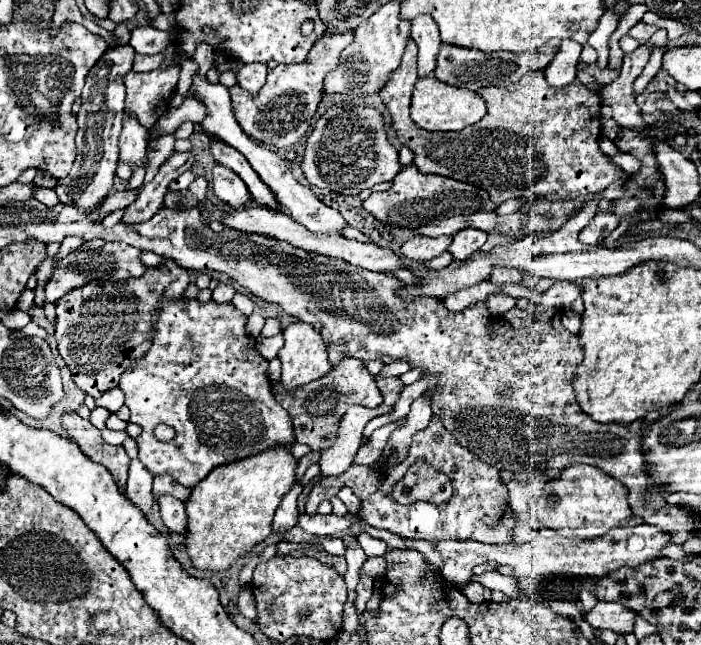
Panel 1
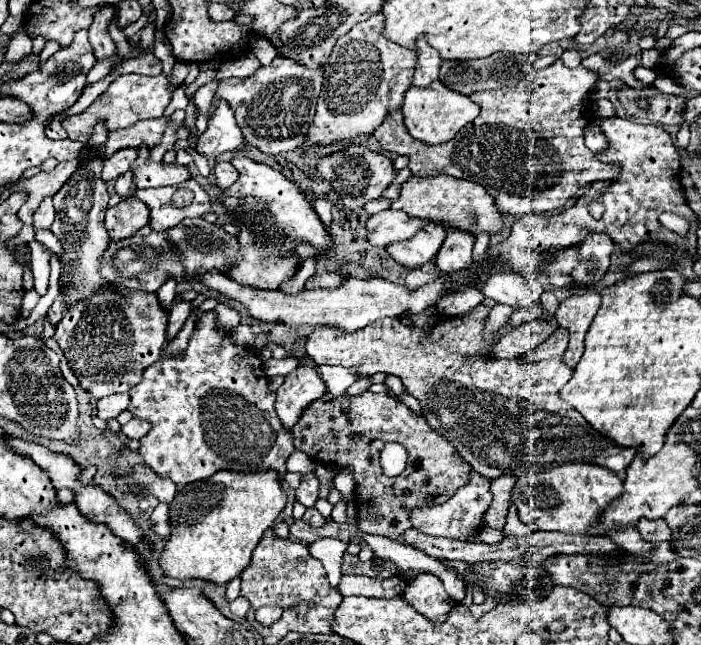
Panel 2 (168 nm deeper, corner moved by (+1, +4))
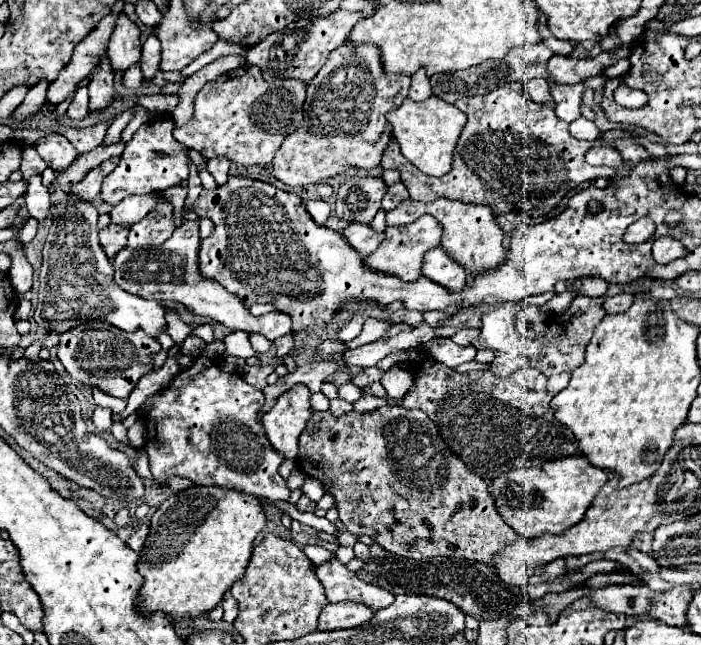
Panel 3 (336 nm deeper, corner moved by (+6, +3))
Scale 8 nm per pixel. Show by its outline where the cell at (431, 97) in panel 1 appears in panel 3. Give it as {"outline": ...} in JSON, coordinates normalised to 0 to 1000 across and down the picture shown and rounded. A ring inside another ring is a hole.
{"outline":[[[619,147],[599,160],[579,153],[565,172],[553,178],[553,191],[559,197],[562,216],[571,225],[573,240],[588,250],[602,268],[631,274],[645,262],[645,237],[665,194],[665,178],[650,163],[642,163]]]}

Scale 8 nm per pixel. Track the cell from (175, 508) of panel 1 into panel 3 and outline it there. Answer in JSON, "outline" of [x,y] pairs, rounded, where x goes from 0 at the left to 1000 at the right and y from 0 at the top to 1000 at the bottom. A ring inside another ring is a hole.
{"outline":[[[203,814],[194,826],[188,826],[188,829],[185,829],[185,836],[180,839],[180,845],[183,845],[188,854],[194,854],[194,857],[197,857],[197,854],[203,851],[203,842],[208,839],[208,823],[211,823],[211,814]]]}

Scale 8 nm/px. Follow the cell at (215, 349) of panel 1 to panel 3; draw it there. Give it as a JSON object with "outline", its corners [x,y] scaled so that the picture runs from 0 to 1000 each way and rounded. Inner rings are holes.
{"outline":[[[280,557],[271,572],[248,584],[243,600],[205,625],[211,665],[205,696],[223,746],[254,736],[280,752],[328,755],[362,771],[411,777],[414,758],[397,733],[402,705],[385,699],[368,647],[374,625],[374,606],[354,597],[340,578],[320,578],[311,557]]]}

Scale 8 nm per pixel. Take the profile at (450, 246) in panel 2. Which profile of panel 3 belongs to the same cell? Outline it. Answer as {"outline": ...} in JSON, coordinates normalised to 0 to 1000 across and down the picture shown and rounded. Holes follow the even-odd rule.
{"outline":[[[622,383],[605,395],[602,426],[636,445],[642,454],[650,454],[665,442],[665,423],[659,414],[653,414],[653,408],[642,408],[642,398],[636,389],[631,389],[631,383]]]}

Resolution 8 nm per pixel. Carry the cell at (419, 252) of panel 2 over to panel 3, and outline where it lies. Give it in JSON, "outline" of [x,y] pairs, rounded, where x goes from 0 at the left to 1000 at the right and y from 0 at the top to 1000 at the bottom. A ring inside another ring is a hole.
{"outline":[[[602,333],[596,343],[591,343],[585,349],[553,352],[548,358],[548,371],[545,371],[542,383],[519,402],[519,411],[522,411],[522,417],[528,417],[534,423],[562,426],[562,429],[582,436],[582,439],[593,436],[599,429],[599,420],[602,420],[599,417],[602,398],[608,395],[608,389],[628,380],[628,367],[631,367],[631,349],[616,333]]]}

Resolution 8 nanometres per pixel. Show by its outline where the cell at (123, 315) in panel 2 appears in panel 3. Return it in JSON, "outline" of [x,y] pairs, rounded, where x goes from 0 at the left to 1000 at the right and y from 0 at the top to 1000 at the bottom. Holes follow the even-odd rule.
{"outline":[[[100,510],[86,516],[83,535],[83,557],[88,560],[91,572],[100,578],[103,588],[111,594],[123,594],[128,600],[140,600],[160,616],[183,619],[194,594],[203,581],[208,581],[220,569],[220,550],[228,544],[225,526],[214,526],[208,516],[177,516],[160,510]]]}

